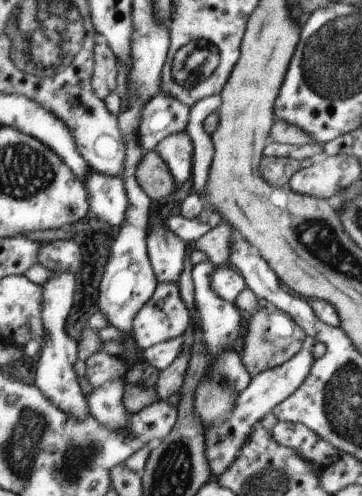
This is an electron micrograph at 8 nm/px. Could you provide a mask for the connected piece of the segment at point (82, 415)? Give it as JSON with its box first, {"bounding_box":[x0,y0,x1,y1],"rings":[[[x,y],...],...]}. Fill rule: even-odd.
{"bounding_box":[35,270,91,419],"rings":[[[54,270],[54,277],[42,285],[44,289],[42,321],[44,321],[46,337],[41,345],[41,356],[35,370],[35,385],[42,391],[42,395],[46,396],[46,399],[50,399],[56,407],[61,407],[67,416],[74,415],[74,419],[88,419],[91,414],[89,397],[82,393],[77,377],[79,375],[77,373],[78,342],[74,341],[66,331],[66,321],[74,307],[76,285],[78,285],[77,275],[56,270]]]}

